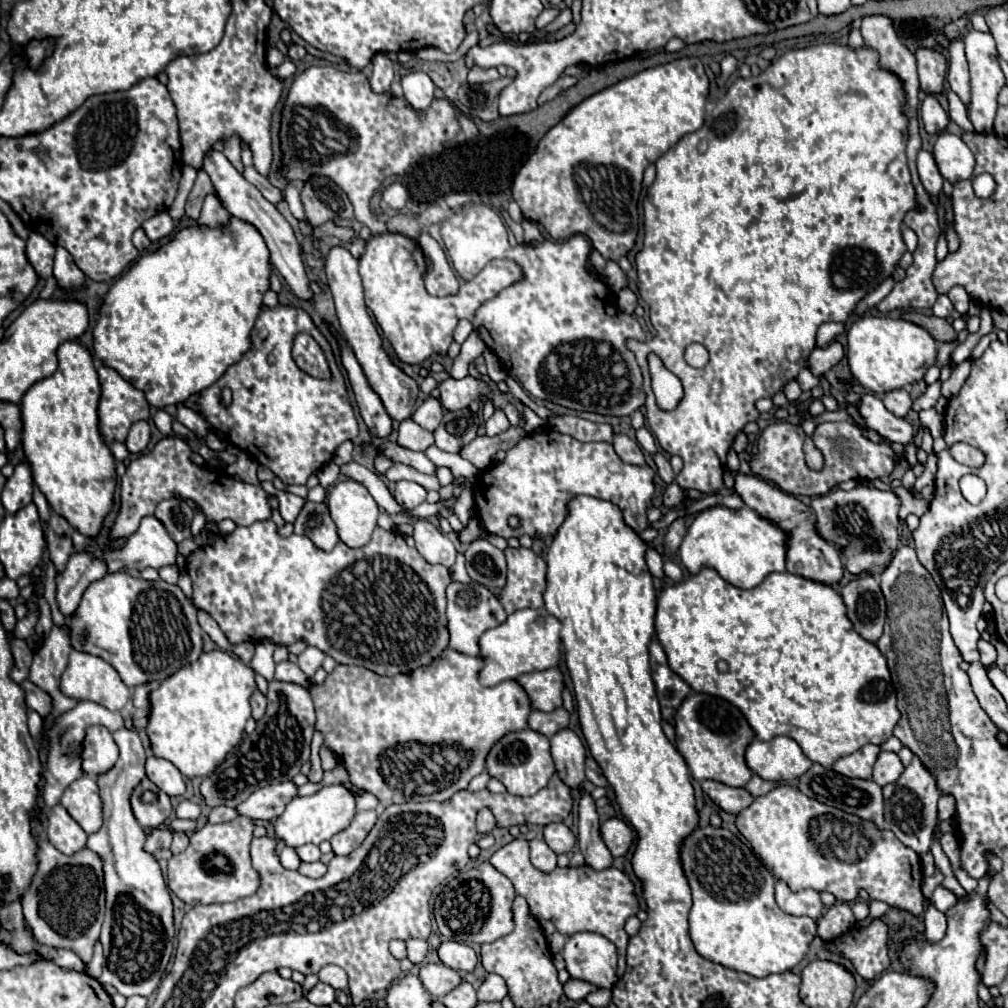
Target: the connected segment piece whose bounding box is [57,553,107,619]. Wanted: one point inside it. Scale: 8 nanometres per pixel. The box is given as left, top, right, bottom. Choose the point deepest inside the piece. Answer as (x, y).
(82, 569)

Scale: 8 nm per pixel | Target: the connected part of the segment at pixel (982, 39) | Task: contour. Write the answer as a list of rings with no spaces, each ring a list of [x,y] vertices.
[[[969,29],[967,35],[963,37],[965,43],[965,55],[969,61],[969,71],[971,71],[971,109],[969,109],[969,119],[975,125],[975,131],[979,133],[991,133],[993,131],[993,121],[997,113],[997,95],[1001,87],[1005,85],[1005,75],[999,67],[997,61],[997,49],[995,49],[995,39],[991,33],[981,33],[975,29]]]

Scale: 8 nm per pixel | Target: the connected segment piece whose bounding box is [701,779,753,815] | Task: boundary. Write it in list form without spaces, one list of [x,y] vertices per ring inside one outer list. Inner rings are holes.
[[[713,779],[701,781],[701,787],[727,813],[735,813],[737,815],[739,811],[749,807],[749,803],[753,801],[749,791],[743,789],[743,787],[729,787],[729,785],[717,783]]]

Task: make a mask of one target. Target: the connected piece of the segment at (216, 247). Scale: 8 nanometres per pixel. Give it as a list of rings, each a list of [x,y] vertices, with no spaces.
[[[231,217],[231,225],[225,227],[205,227],[205,225],[197,225],[197,227],[185,227],[181,231],[175,233],[175,237],[165,243],[163,247],[159,247],[153,253],[147,253],[143,257],[139,257],[131,269],[121,275],[121,279],[109,289],[109,293],[105,295],[103,307],[101,307],[101,315],[97,319],[93,337],[95,337],[95,355],[97,359],[101,359],[105,365],[113,367],[123,379],[127,379],[133,387],[141,389],[147,397],[147,401],[157,407],[163,409],[167,405],[177,405],[179,401],[185,401],[189,395],[193,393],[201,393],[203,389],[211,387],[225,371],[227,367],[231,367],[233,363],[237,363],[241,359],[241,355],[245,355],[245,351],[249,351],[251,343],[249,343],[249,335],[251,329],[257,321],[257,315],[263,307],[263,295],[265,291],[271,287],[269,279],[271,279],[271,259],[269,259],[269,249],[265,245],[265,239],[261,237],[261,233],[251,225],[245,223],[241,219]]]

